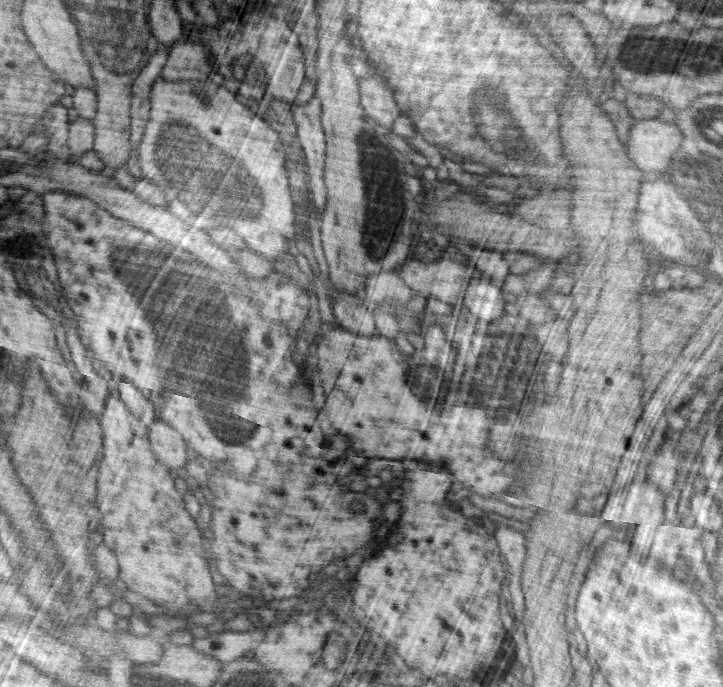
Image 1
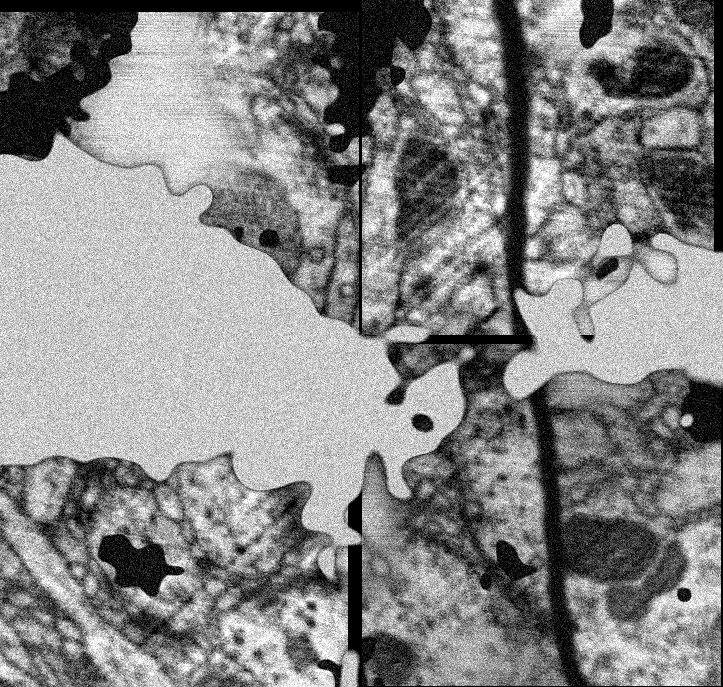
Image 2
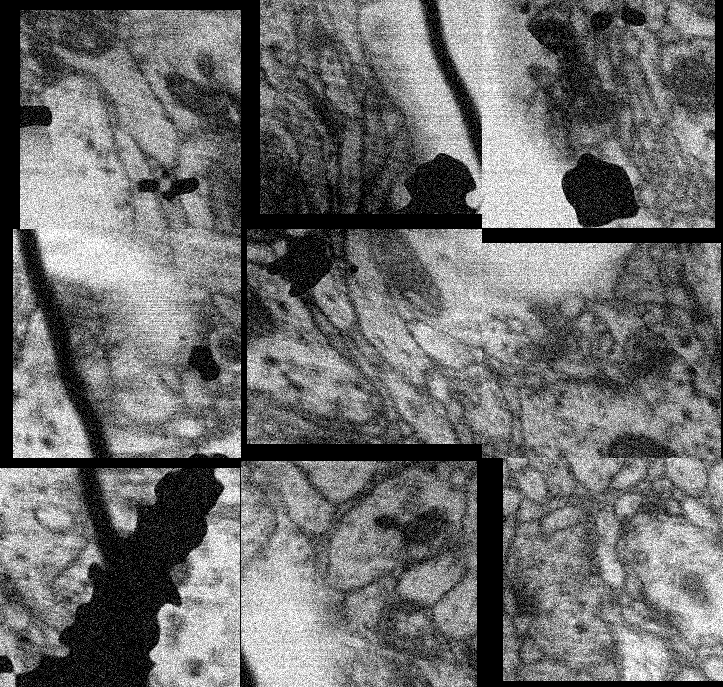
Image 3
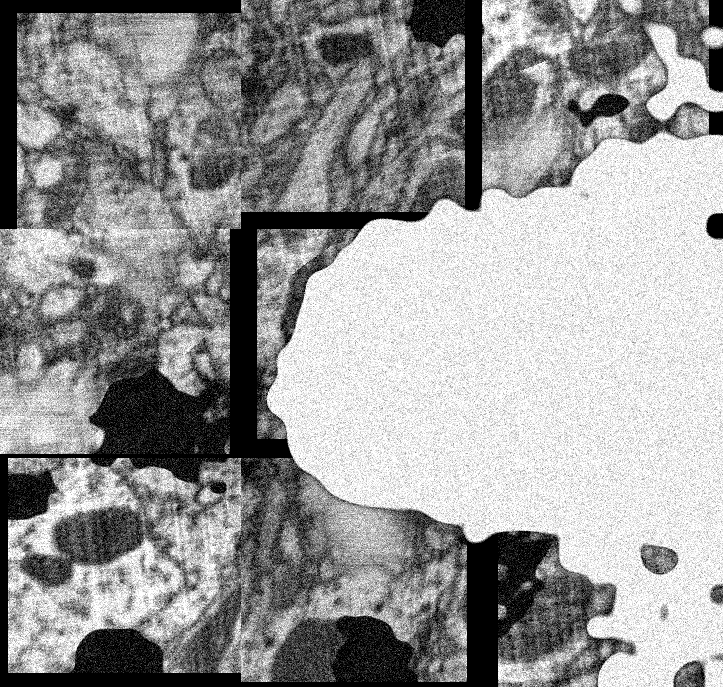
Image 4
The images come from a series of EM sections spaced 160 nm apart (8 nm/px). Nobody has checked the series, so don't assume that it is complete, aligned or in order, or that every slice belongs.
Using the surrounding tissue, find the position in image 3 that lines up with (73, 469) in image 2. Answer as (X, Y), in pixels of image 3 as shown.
(612, 483)

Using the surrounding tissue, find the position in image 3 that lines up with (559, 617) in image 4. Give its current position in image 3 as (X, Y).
(683, 592)

